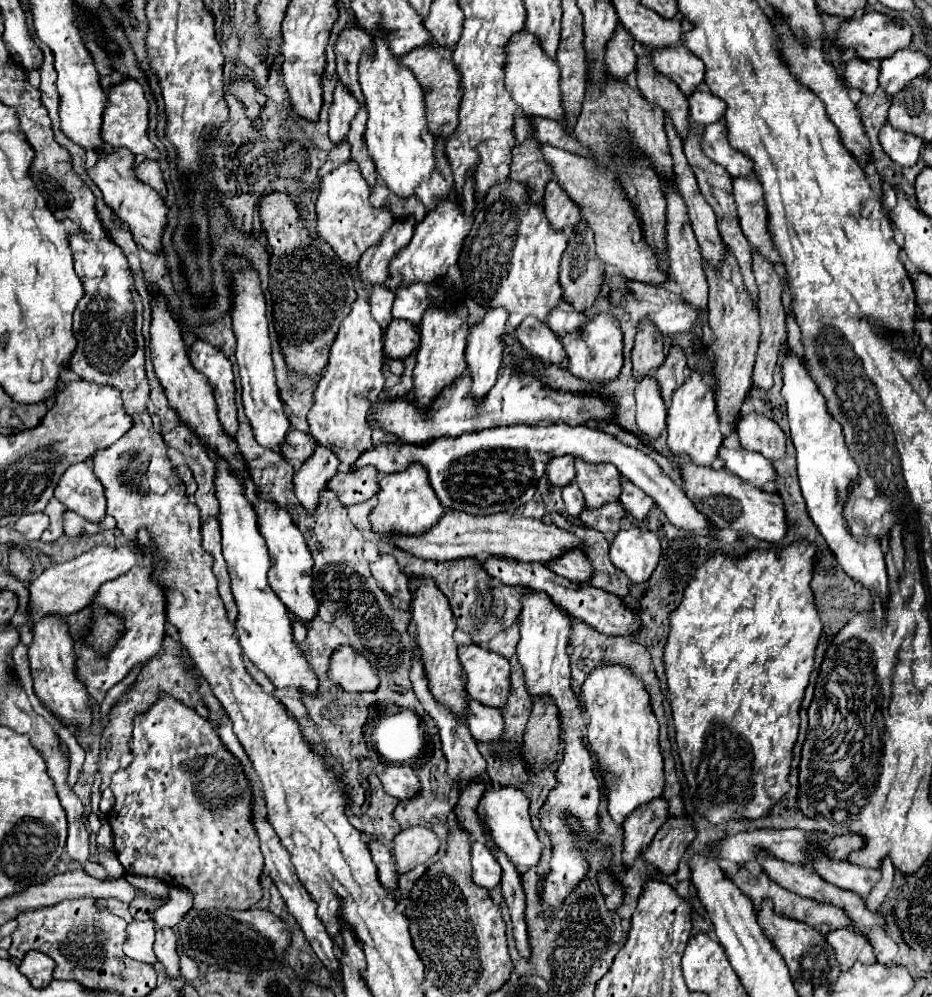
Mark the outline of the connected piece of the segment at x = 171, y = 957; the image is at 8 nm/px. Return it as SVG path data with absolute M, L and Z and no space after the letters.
M172 929L156 931L154 953L158 961L164 965L168 979L176 979L180 975L180 955L176 951L176 935Z

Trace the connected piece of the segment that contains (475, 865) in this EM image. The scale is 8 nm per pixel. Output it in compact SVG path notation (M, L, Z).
M472 843L472 879L476 885L494 889L500 883L502 867L484 843Z

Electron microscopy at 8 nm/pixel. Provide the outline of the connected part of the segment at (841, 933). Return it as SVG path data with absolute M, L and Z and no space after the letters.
M846 927L830 931L826 935L826 941L832 945L838 963L844 967L852 967L858 961L860 951L866 945L866 939L862 935L854 933L852 929L846 929Z

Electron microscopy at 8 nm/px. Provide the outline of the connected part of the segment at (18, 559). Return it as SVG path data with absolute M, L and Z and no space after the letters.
M12 551L10 553L10 569L20 581L28 581L30 571L32 571L32 561L22 555L22 551Z

